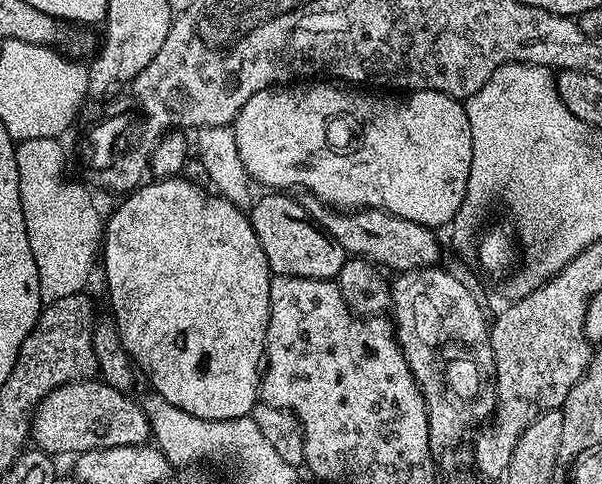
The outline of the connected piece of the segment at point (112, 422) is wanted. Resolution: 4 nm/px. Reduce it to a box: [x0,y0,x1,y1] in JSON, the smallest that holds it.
[32,379,151,455]

